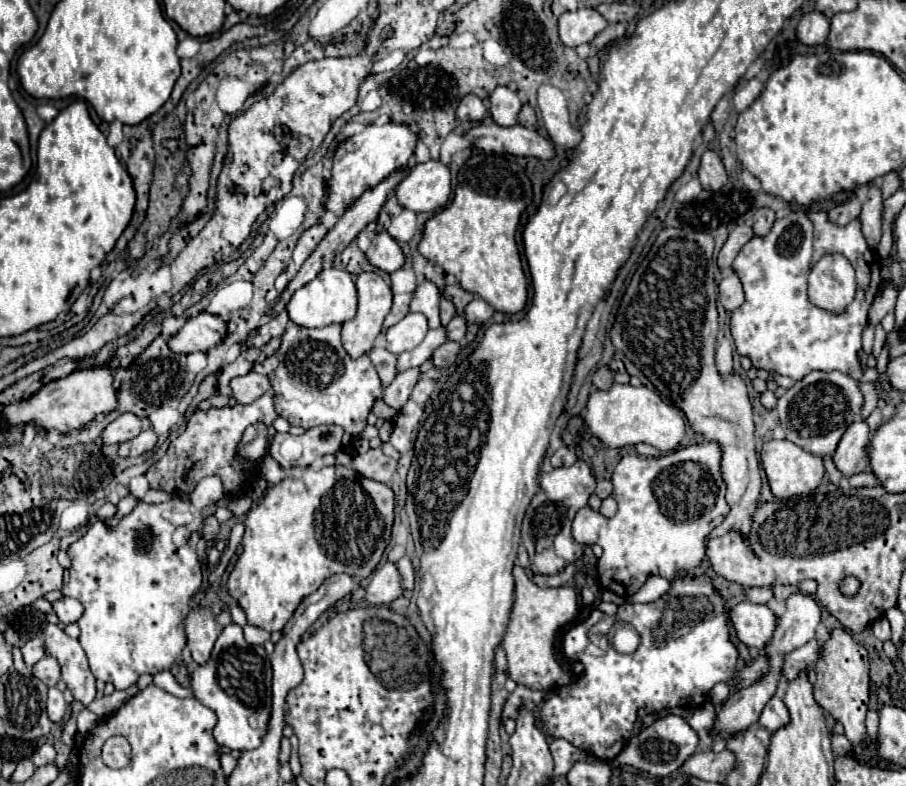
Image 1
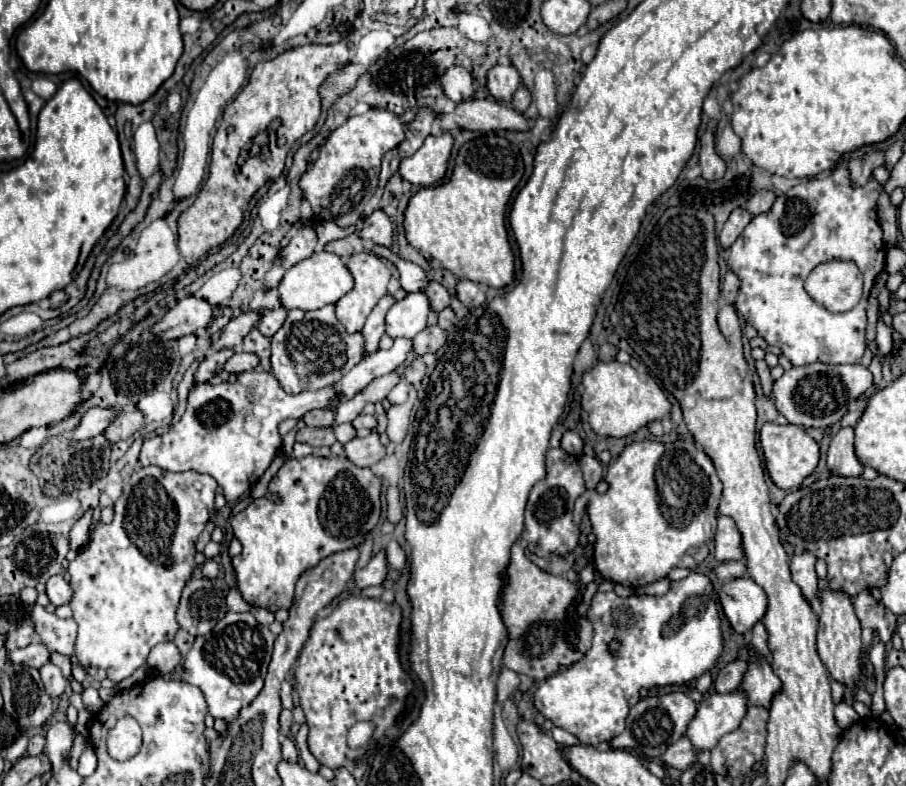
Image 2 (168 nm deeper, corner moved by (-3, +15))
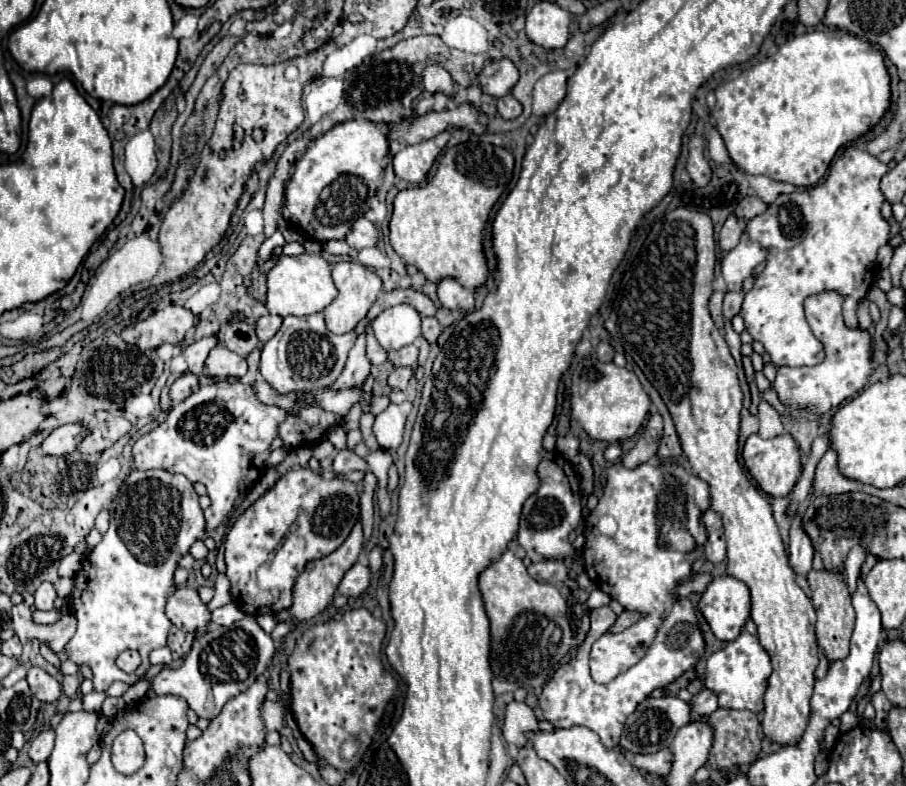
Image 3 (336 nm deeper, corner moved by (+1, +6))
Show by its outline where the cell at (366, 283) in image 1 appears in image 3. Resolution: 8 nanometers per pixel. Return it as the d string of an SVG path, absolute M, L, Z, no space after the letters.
M335 263L333 269L331 269L331 277L333 277L333 283L339 291L339 295L323 309L323 315L325 315L325 325L331 333L347 333L347 331L353 331L355 325L367 315L367 311L371 309L371 305L375 303L377 295L381 293L381 279L371 271L367 269L365 265L361 263Z

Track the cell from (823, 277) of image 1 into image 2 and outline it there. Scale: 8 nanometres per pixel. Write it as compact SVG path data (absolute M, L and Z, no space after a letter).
M851 260L821 262L805 282L807 294L831 312L851 310L861 300L863 276Z

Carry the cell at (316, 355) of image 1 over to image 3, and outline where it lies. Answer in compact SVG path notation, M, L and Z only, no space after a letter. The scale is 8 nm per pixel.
M313 313L305 317L285 317L281 329L269 339L261 349L261 365L259 371L263 379L279 393L291 391L317 391L329 387L345 367L347 353L353 347L357 335L343 333L333 335L323 321L323 313Z

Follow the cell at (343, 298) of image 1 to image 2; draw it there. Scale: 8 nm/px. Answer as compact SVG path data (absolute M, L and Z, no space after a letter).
M315 252L313 256L301 260L299 264L295 264L293 268L289 268L279 284L279 294L281 294L281 302L287 310L291 308L299 308L299 310L319 310L327 304L337 304L337 300L341 300L341 296L349 294L353 290L353 276L347 268L347 264L343 262L343 258L339 258L337 254L331 252Z

